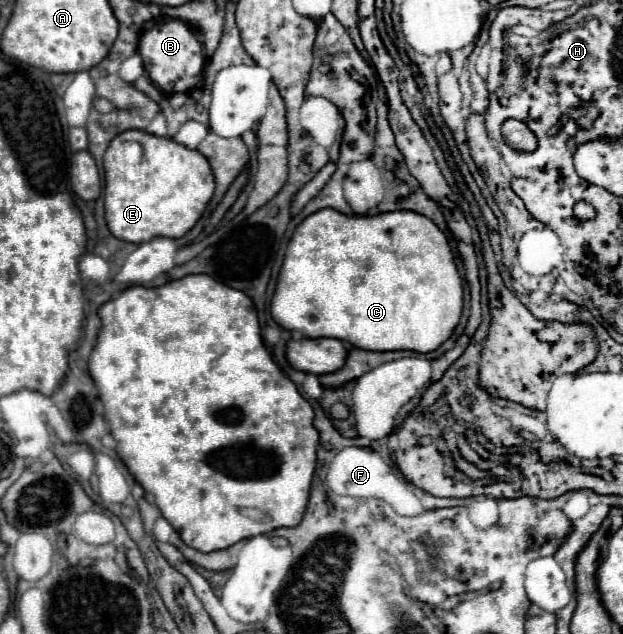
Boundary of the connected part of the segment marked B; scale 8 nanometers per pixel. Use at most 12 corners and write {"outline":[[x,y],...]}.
{"outline":[[180,19],[140,39],[150,79],[166,93],[202,81],[204,47]]}

